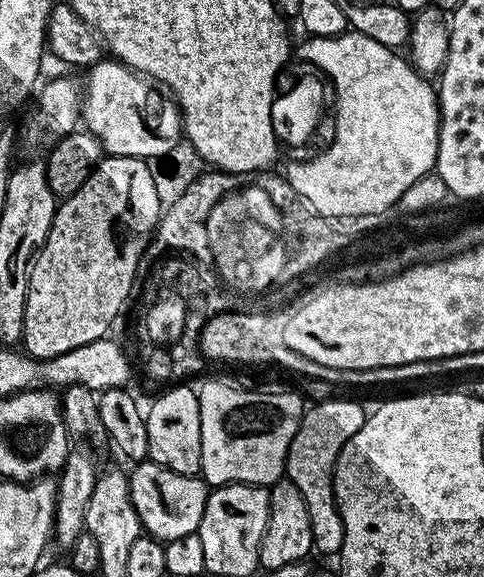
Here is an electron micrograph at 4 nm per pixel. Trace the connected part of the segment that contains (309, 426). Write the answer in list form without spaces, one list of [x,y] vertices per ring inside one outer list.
[[[326,399],[315,407],[305,408],[290,442],[284,475],[304,496],[308,521],[312,521],[312,541],[317,554],[337,556],[344,545],[344,521],[334,496],[334,471],[338,468],[338,458],[344,445],[364,425],[367,414],[367,408],[362,408],[350,399]]]

